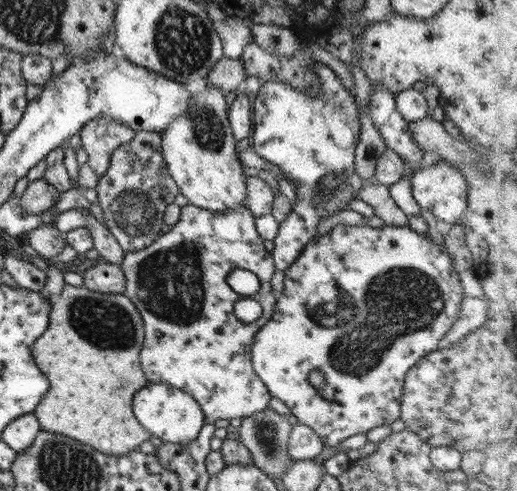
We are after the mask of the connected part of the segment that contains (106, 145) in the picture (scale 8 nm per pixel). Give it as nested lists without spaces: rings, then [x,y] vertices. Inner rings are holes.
[[[94,119],[80,128],[80,147],[87,155],[87,164],[100,178],[109,164],[112,150],[134,137],[135,131],[114,121]]]

